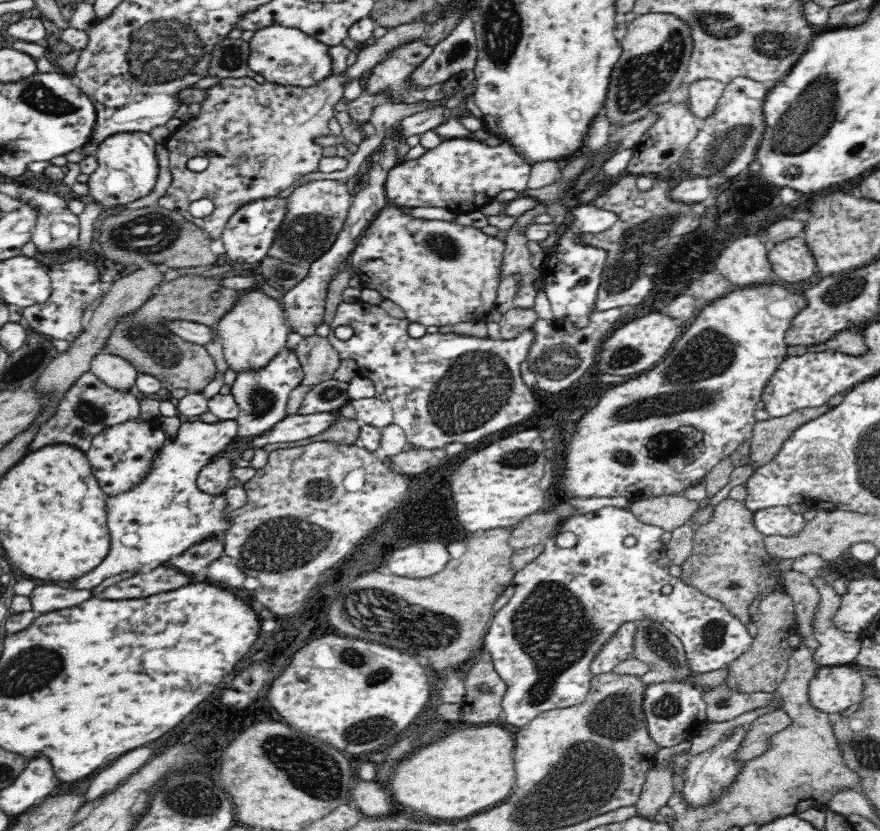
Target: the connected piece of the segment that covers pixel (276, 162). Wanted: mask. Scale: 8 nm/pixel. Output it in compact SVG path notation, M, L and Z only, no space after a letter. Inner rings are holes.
M422 19L388 28L387 33L377 38L374 44L366 45L362 49L358 54L358 60L352 66L347 66L346 71L339 75L331 74L309 87L280 85L266 80L258 83L252 78L240 77L223 78L218 84L207 88L208 96L200 102L199 114L190 121L184 121L180 128L170 134L164 142L168 149L172 182L166 191L167 194L160 198L157 205L176 211L189 223L204 229L212 240L222 236L227 220L240 207L244 207L254 200L274 198L282 190L290 188L302 176L306 176L306 173L318 171L318 162L322 158L323 148L314 140L330 134L328 120L335 116L334 106L345 100L343 97L344 84L348 80L364 80L370 71L387 60L387 57L397 50L396 48L400 48L412 40L423 38L426 32L428 32L428 22L424 22ZM194 156L208 158L208 167L201 172L190 171L188 160L192 160ZM203 198L208 198L214 203L214 210L206 217L196 218L190 213L189 205Z

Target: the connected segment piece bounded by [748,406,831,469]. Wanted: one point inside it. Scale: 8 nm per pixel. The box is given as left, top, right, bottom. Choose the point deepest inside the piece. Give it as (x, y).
(769, 435)

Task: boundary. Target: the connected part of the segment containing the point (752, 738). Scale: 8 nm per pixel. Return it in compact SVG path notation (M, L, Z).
M782 708L758 717L752 724L748 725L746 738L742 740L740 748L736 750L734 759L746 762L756 756L760 756L770 746L772 736L776 732L788 728L790 724L792 724L792 719Z

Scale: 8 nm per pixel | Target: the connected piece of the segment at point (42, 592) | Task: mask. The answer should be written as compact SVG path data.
M51 584L38 585L30 593L31 610L46 614L52 610L72 608L72 606L78 606L80 602L92 598L92 592L93 590L68 590L68 588Z

